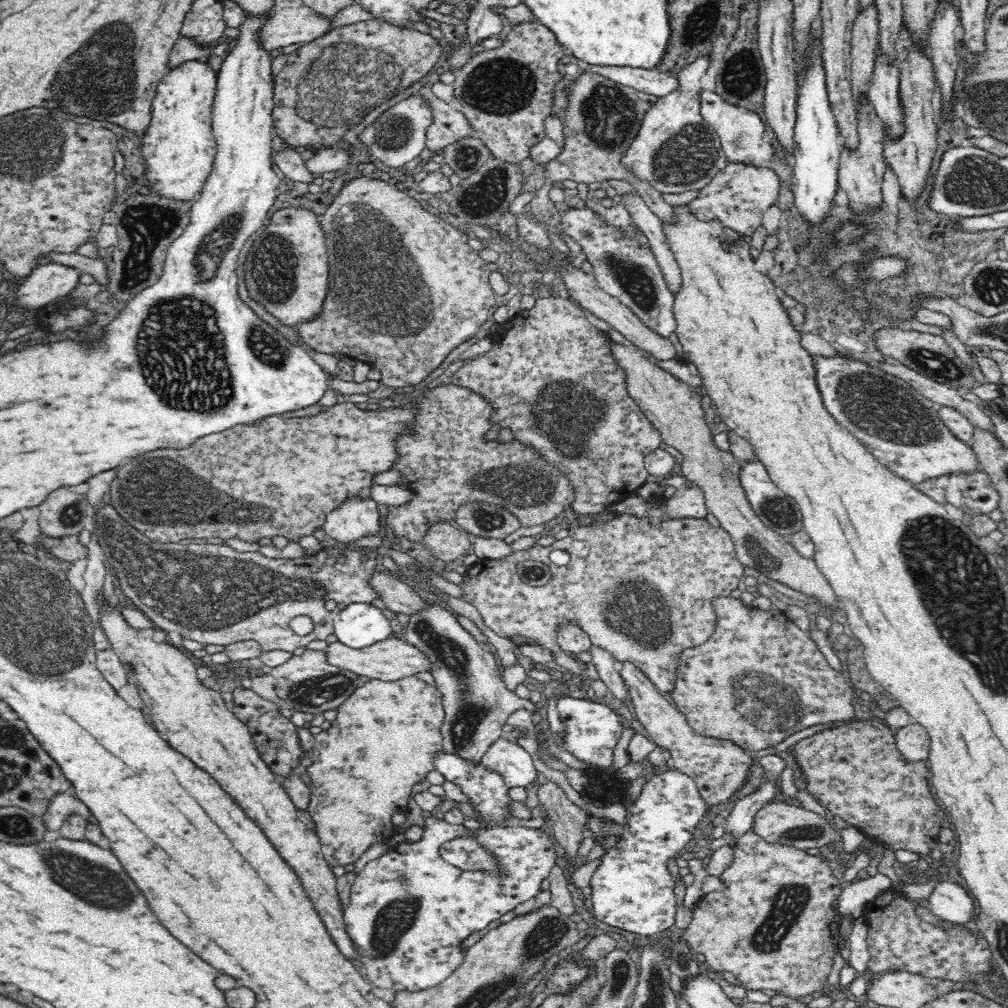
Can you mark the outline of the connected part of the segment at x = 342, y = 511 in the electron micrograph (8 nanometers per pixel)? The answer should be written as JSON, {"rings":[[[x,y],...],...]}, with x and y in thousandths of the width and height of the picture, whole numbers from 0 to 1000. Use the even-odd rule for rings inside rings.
{"rings":[[[349,493],[323,512],[321,528],[335,538],[348,539],[356,534],[375,531],[375,499],[368,493]]]}

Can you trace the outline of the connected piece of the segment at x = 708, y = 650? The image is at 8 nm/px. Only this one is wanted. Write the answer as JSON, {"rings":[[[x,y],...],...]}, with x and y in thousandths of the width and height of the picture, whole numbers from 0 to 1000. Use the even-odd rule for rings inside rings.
{"rings":[[[724,591],[706,595],[710,606],[710,625],[694,641],[675,648],[669,687],[661,688],[672,704],[679,708],[691,729],[724,735],[740,745],[754,745],[770,739],[798,722],[819,717],[847,716],[845,692],[851,687],[843,683],[834,667],[826,665],[801,627],[770,604],[770,609],[752,607],[736,601]]]}

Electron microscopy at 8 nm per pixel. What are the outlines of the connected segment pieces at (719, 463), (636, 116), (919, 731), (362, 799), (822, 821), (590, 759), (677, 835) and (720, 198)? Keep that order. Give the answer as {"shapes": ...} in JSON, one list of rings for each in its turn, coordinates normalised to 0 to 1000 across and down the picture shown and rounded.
{"shapes":[[[[607,338],[606,350],[609,351],[610,358],[613,359],[615,364],[618,364],[618,368],[622,371],[620,378],[622,379],[622,388],[626,392],[626,396],[654,427],[656,437],[663,442],[671,444],[679,452],[676,460],[679,473],[696,485],[699,492],[699,501],[702,503],[703,508],[712,514],[714,523],[724,531],[733,557],[739,563],[753,564],[763,573],[776,577],[776,579],[786,583],[786,585],[792,585],[792,587],[796,587],[796,589],[800,589],[804,593],[809,593],[816,601],[833,603],[831,596],[829,596],[829,588],[827,588],[823,578],[810,562],[809,556],[807,554],[798,554],[781,533],[762,524],[748,508],[738,488],[738,483],[734,480],[733,471],[737,464],[736,459],[723,446],[716,446],[708,439],[707,432],[704,430],[702,421],[698,416],[694,392],[687,388],[687,384],[679,378],[647,360],[645,356],[641,356],[637,352],[636,347],[629,343],[617,343],[617,341],[611,341],[611,339]]],[[[578,70],[570,80],[566,81],[564,88],[563,105],[562,109],[559,109],[558,117],[560,121],[560,146],[556,153],[550,159],[544,160],[541,165],[541,183],[525,201],[529,214],[542,224],[556,226],[558,213],[545,197],[548,181],[557,181],[563,178],[572,182],[593,180],[599,182],[606,177],[610,177],[611,179],[622,179],[627,183],[643,207],[659,221],[667,222],[667,220],[671,220],[669,206],[658,198],[658,192],[649,188],[643,181],[632,179],[631,176],[627,175],[627,172],[623,171],[623,168],[617,167],[615,163],[615,157],[623,149],[628,137],[631,137],[639,114],[644,107],[651,103],[654,97],[648,93],[641,93],[609,81],[587,70]]],[[[904,715],[900,720],[887,724],[890,743],[899,754],[919,755],[922,752],[924,737],[920,724],[912,717]]],[[[413,672],[399,673],[399,675],[393,675],[393,677],[382,677],[374,674],[362,674],[362,679],[356,682],[348,690],[334,703],[335,710],[333,714],[328,716],[328,720],[324,724],[320,724],[317,728],[313,728],[313,737],[310,740],[309,752],[311,757],[304,762],[309,772],[309,780],[306,780],[307,784],[307,800],[305,801],[306,808],[310,811],[313,816],[313,825],[318,834],[318,845],[322,849],[325,859],[342,859],[343,857],[351,857],[361,843],[365,843],[365,839],[369,839],[371,835],[381,835],[381,833],[387,833],[391,829],[393,819],[387,815],[389,808],[391,806],[397,806],[401,809],[404,808],[403,796],[405,792],[409,790],[409,780],[415,778],[415,776],[421,776],[423,768],[427,764],[432,764],[432,752],[436,748],[440,748],[440,740],[438,728],[437,727],[437,721],[439,718],[440,712],[442,712],[442,706],[440,705],[438,688],[435,686],[435,683],[429,681],[429,679],[423,679],[419,675]]],[[[776,791],[769,796],[766,795],[766,797],[761,798],[750,808],[746,823],[766,837],[788,839],[794,843],[813,841],[835,833],[833,823],[825,817],[823,812],[815,812],[810,806],[784,800]]],[[[561,688],[552,696],[554,707],[561,718],[560,744],[569,748],[573,754],[589,760],[589,764],[599,764],[609,756],[609,742],[617,731],[619,721],[614,714],[614,706],[599,697],[586,696],[577,688]]],[[[665,761],[665,770],[642,772],[631,798],[621,798],[621,819],[609,815],[597,817],[597,813],[585,810],[581,821],[585,821],[591,829],[601,831],[597,837],[601,847],[585,875],[591,913],[629,925],[637,931],[653,927],[669,917],[670,877],[661,861],[661,853],[669,851],[695,823],[700,802],[701,796],[693,787],[689,773]]],[[[723,162],[694,188],[694,192],[683,202],[686,210],[697,220],[712,218],[728,235],[742,235],[757,223],[758,210],[773,196],[774,176],[762,166]]]]}

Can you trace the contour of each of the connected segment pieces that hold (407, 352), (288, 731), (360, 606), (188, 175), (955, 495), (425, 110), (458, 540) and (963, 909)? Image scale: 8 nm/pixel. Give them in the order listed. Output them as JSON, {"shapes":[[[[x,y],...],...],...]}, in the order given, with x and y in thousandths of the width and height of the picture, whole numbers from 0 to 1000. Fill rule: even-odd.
{"shapes":[[[[355,171],[355,176],[339,186],[339,190],[323,206],[317,222],[324,237],[325,294],[310,323],[296,323],[298,337],[313,348],[337,350],[375,365],[378,378],[391,386],[419,379],[450,345],[472,334],[494,295],[484,279],[484,261],[464,243],[467,233],[438,219],[435,211],[423,209],[415,202],[416,196],[409,198],[397,188]],[[409,288],[413,294],[411,302],[407,298]],[[333,321],[335,333],[341,333],[339,341],[333,339]]],[[[232,683],[229,692],[232,694],[231,708],[249,725],[250,735],[257,745],[261,755],[267,763],[274,767],[277,772],[289,768],[290,763],[298,758],[301,745],[295,730],[295,720],[288,713],[278,710],[276,700],[268,694],[264,694],[250,685]]],[[[349,598],[331,613],[331,629],[340,640],[361,644],[389,631],[387,616],[368,598]]],[[[189,60],[178,63],[175,67],[167,68],[163,74],[162,79],[159,80],[158,84],[156,85],[154,98],[151,101],[150,119],[147,123],[147,127],[145,127],[143,131],[143,135],[140,136],[142,145],[139,147],[139,150],[141,150],[141,155],[143,156],[143,160],[145,160],[145,176],[147,176],[147,184],[149,184],[149,186],[151,186],[151,189],[154,192],[157,192],[160,196],[171,196],[172,198],[177,198],[178,200],[190,200],[193,198],[194,194],[200,190],[202,180],[209,172],[210,164],[215,150],[215,141],[209,132],[209,109],[214,93],[214,80],[215,71],[208,66],[206,62],[201,63],[198,61]]],[[[973,466],[962,470],[944,470],[938,484],[938,498],[960,508],[979,511],[991,503],[991,490],[983,475]]],[[[407,95],[383,109],[371,123],[367,123],[357,133],[357,139],[363,143],[371,157],[383,161],[389,167],[399,167],[403,161],[411,159],[423,147],[423,127],[429,119],[429,110],[425,102],[415,95]]],[[[435,518],[424,525],[420,540],[429,552],[443,559],[464,551],[468,534],[450,518]]],[[[935,870],[935,874],[923,887],[920,897],[933,912],[943,916],[956,917],[966,909],[966,893],[962,892],[948,870]]]]}

